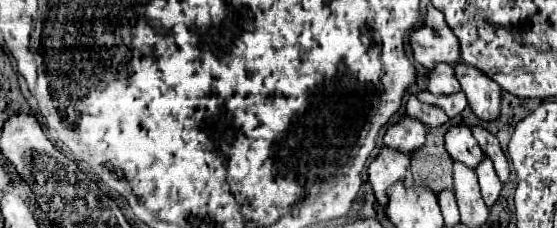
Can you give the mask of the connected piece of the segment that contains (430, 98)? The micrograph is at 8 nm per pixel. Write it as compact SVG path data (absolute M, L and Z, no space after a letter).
M423 91L417 95L423 103L431 103L431 105L439 105L451 119L457 117L465 107L467 107L467 97L463 91L459 93L451 93L451 95L433 95L429 91Z

